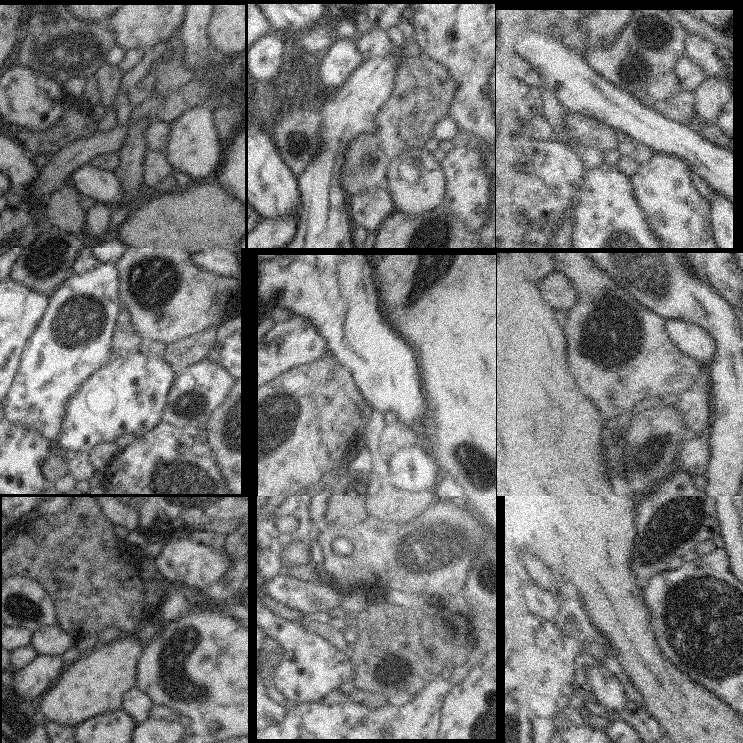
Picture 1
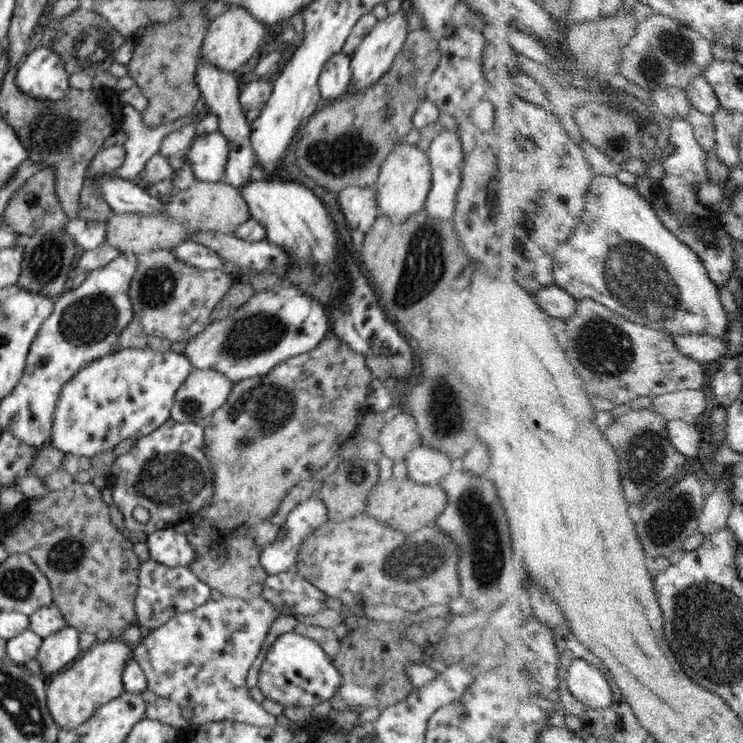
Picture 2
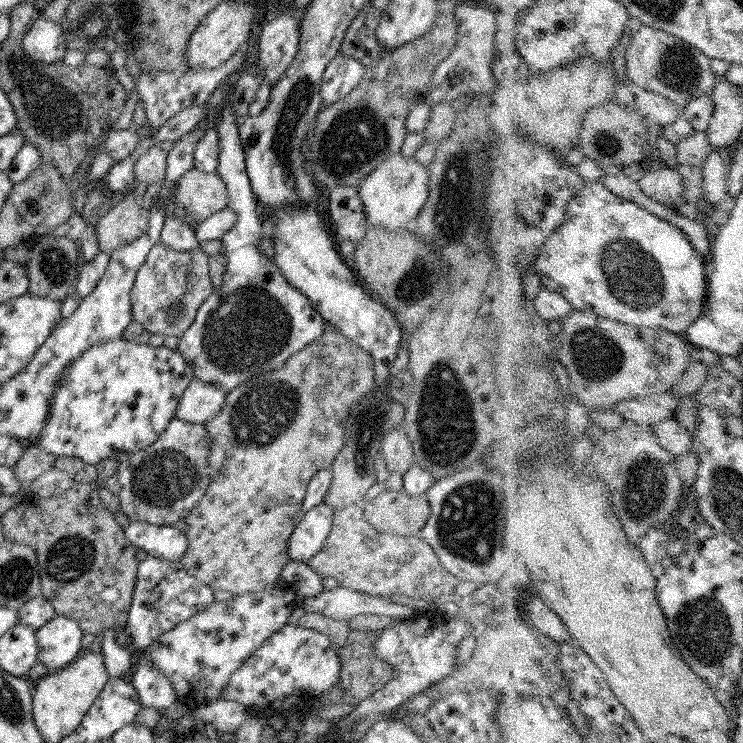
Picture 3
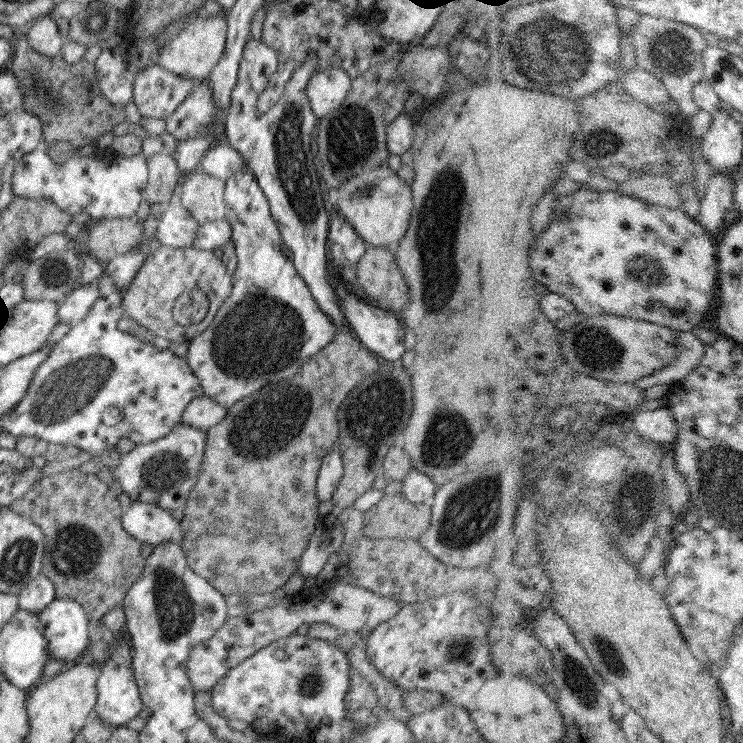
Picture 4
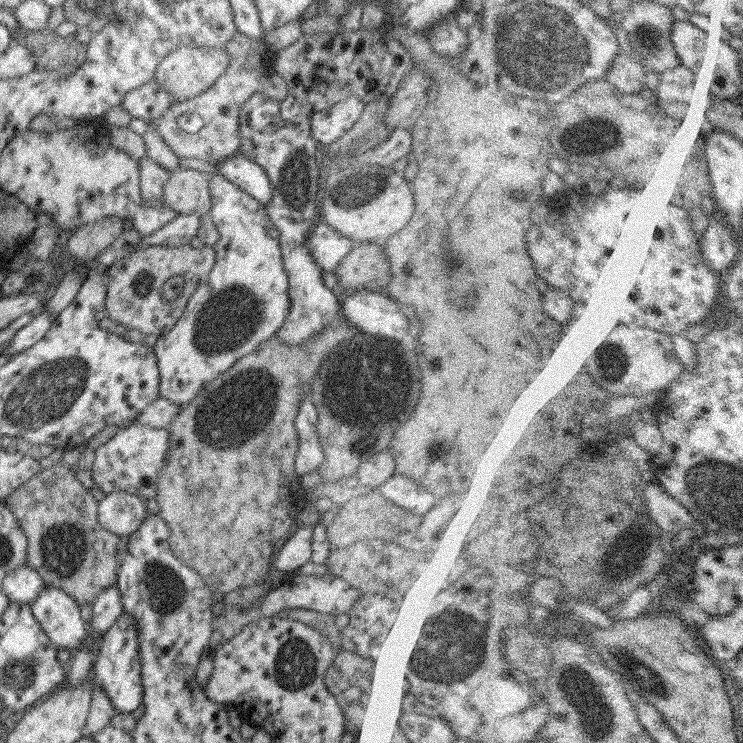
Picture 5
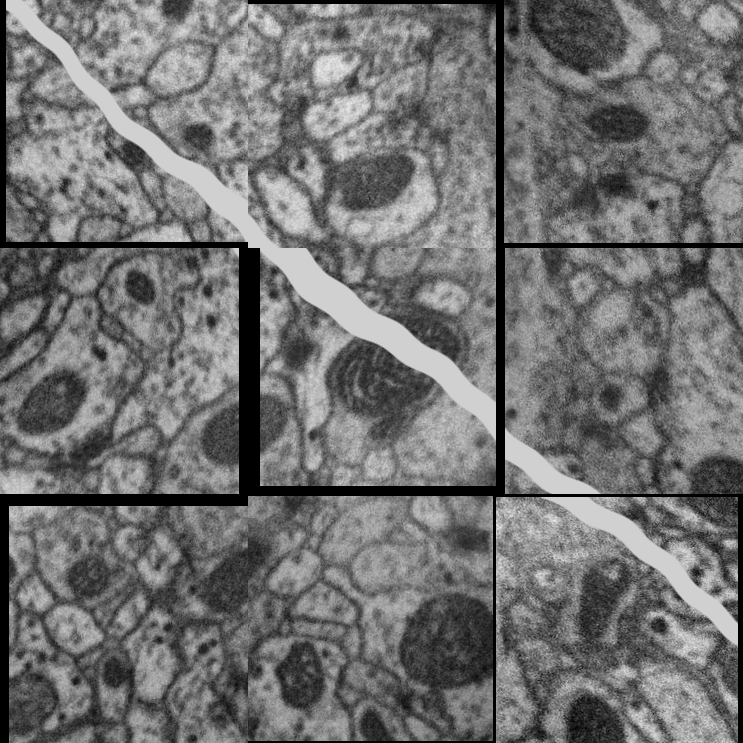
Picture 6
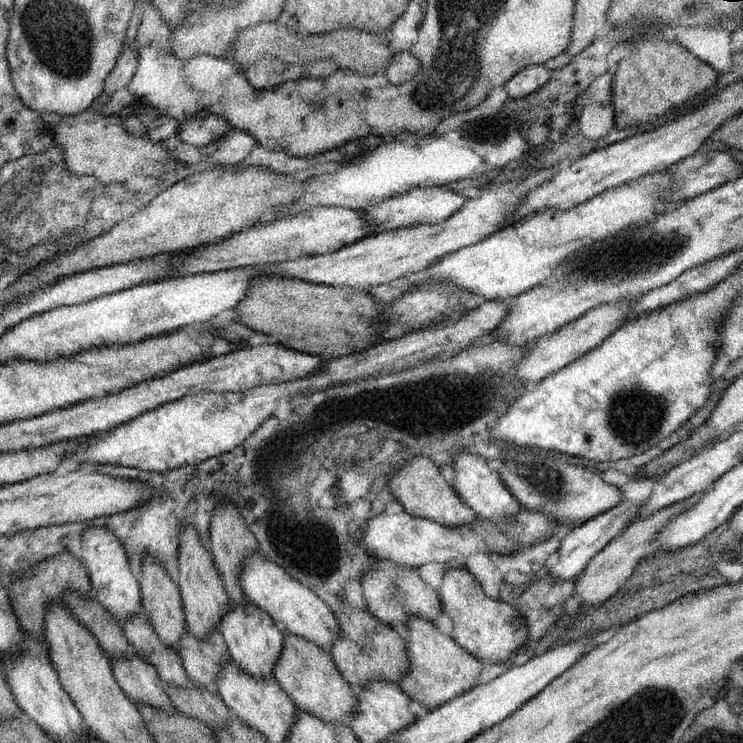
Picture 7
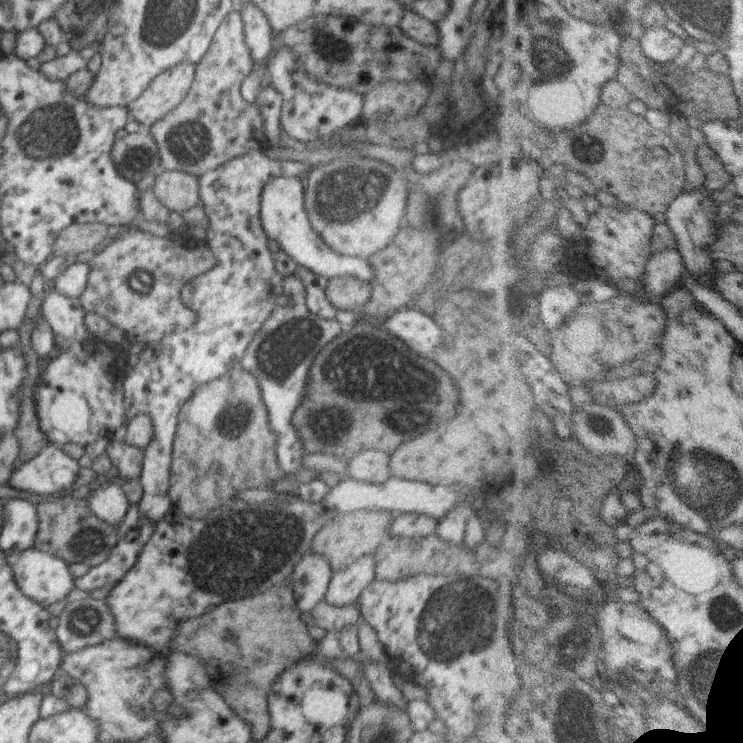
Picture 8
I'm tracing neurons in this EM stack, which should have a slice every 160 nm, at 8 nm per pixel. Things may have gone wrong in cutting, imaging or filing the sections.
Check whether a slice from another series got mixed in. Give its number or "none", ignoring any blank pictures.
7

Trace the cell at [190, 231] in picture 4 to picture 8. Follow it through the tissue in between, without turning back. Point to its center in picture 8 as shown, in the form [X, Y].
[55, 173]

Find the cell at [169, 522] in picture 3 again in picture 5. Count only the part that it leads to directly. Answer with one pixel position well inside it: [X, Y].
[131, 461]

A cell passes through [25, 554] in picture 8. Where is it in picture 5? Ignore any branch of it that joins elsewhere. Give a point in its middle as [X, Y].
[61, 618]

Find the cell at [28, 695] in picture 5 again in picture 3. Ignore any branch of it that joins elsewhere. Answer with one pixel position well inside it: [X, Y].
[16, 652]

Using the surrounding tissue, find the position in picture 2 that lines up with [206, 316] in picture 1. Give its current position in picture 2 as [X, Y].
[212, 314]

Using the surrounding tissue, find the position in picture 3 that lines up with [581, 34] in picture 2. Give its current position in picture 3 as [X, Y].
[586, 40]

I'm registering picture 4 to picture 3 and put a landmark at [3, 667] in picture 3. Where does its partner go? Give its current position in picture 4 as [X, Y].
[2, 669]

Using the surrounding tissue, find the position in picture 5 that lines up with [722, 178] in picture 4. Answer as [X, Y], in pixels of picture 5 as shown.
[728, 180]

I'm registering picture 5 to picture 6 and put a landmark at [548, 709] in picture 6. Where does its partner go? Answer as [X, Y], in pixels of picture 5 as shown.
[542, 704]

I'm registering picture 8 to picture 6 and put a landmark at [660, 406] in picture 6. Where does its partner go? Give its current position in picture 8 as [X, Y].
[651, 403]

